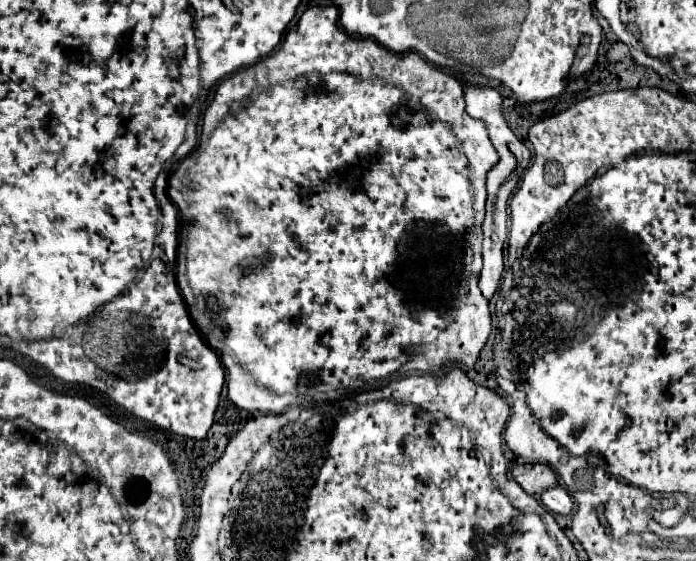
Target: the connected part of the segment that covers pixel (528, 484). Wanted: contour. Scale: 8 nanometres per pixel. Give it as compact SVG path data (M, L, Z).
M541 463L515 465L509 469L507 477L517 481L533 497L543 493L543 489L551 489L551 487L559 485L555 471L549 465L541 465Z

